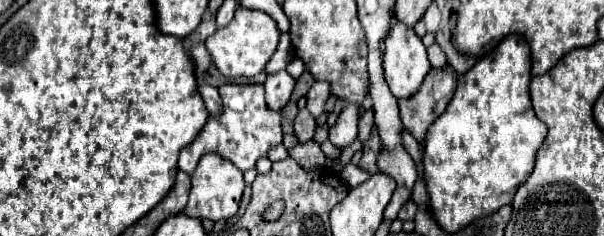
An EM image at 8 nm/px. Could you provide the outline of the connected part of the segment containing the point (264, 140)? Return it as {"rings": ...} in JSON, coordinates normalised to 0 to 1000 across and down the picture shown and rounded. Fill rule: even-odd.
{"rings":[[[373,352],[363,369],[363,403],[369,428],[369,470],[363,496],[346,487],[333,564],[300,631],[296,648],[296,716],[306,733],[320,733],[326,682],[343,648],[363,648],[366,665],[379,674],[399,725],[409,725],[422,699],[429,665],[442,665],[445,631],[462,614],[469,589],[465,564],[465,496],[469,479],[455,479],[442,462],[435,428],[435,360],[425,352]]]}

